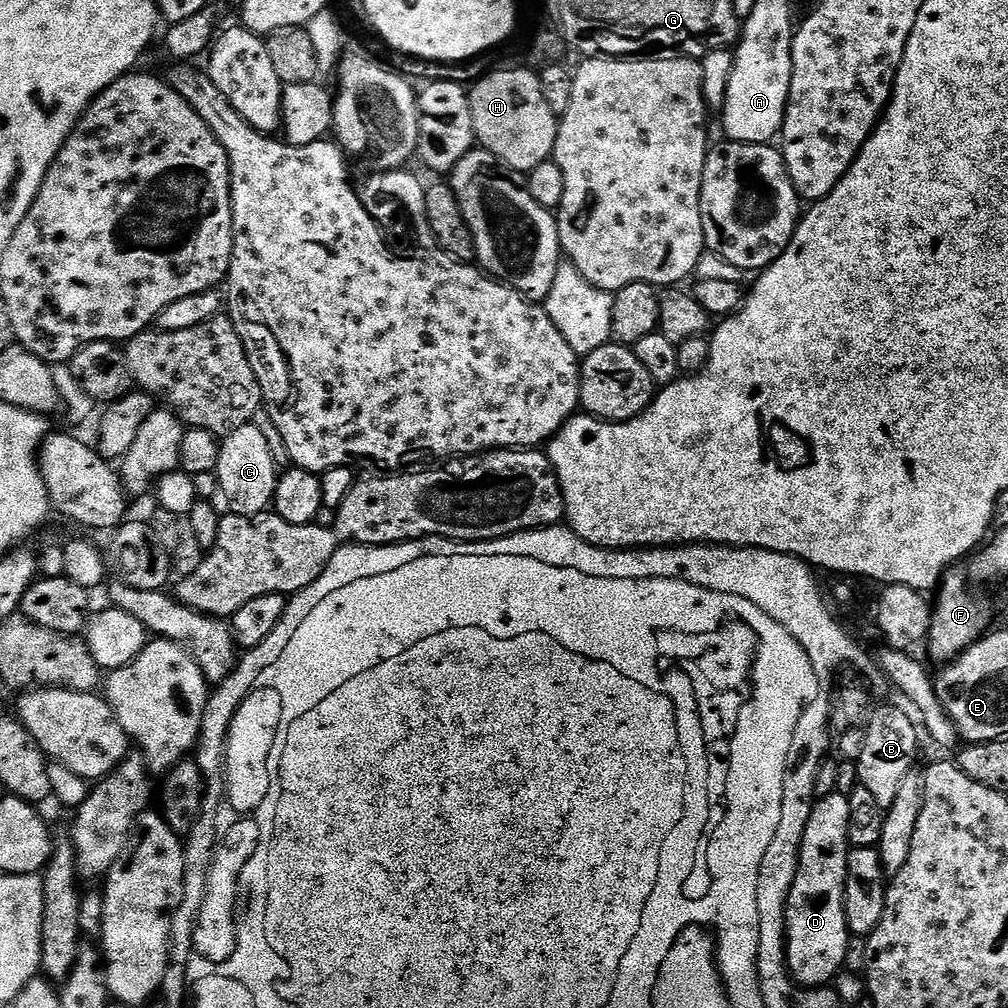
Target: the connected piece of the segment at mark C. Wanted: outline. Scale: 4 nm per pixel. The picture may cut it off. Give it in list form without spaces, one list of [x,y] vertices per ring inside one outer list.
[[[253,423],[234,430],[221,441],[219,462],[215,473],[221,495],[225,496],[229,511],[237,516],[253,516],[265,511],[272,502],[278,469],[273,462],[268,440],[263,430]]]

